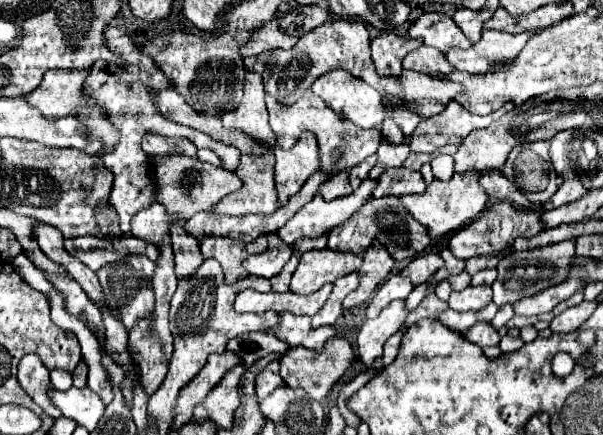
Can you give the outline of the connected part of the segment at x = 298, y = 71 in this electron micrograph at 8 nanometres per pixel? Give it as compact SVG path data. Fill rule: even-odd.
M335 19L325 23L323 27L317 27L299 43L289 49L275 49L269 53L261 53L257 57L247 57L245 59L245 69L259 73L265 83L265 91L275 97L279 105L293 105L321 75L333 71L333 69L345 69L353 77L365 81L367 85L375 87L377 91L383 91L387 95L399 95L401 93L401 83L379 77L373 69L371 61L371 49L369 49L369 31L361 21L351 21L351 19Z

